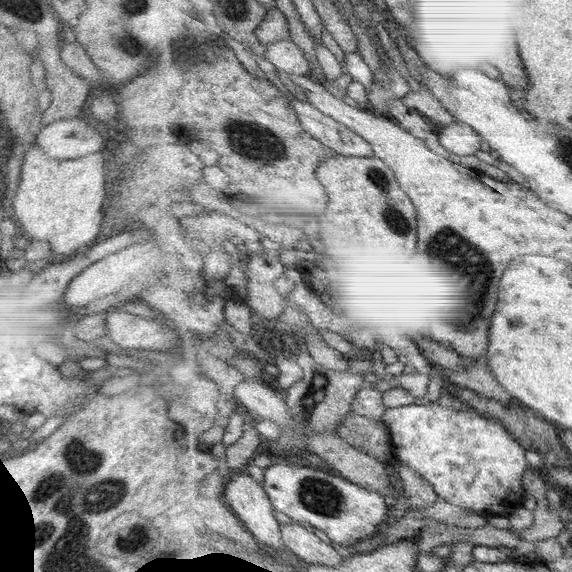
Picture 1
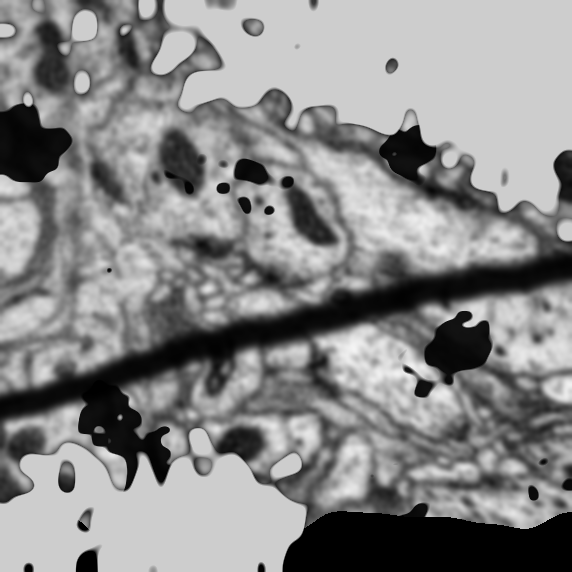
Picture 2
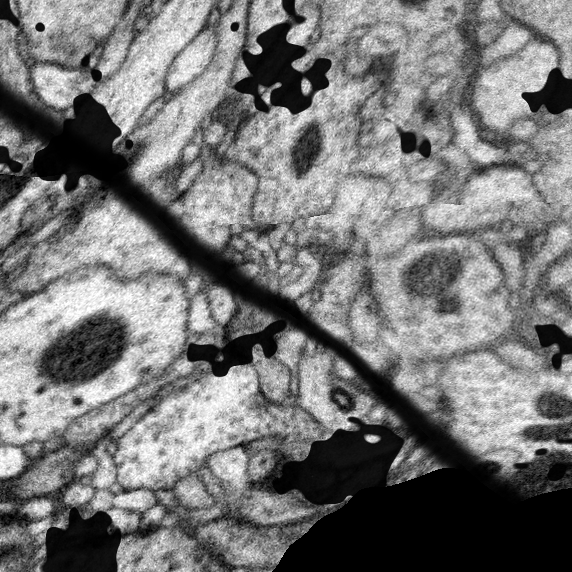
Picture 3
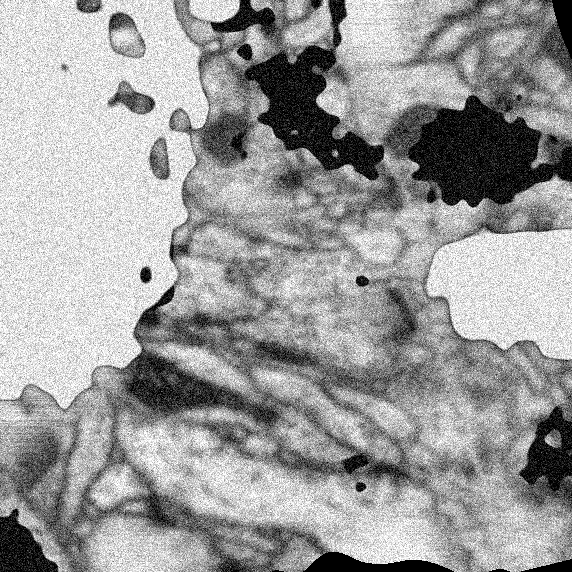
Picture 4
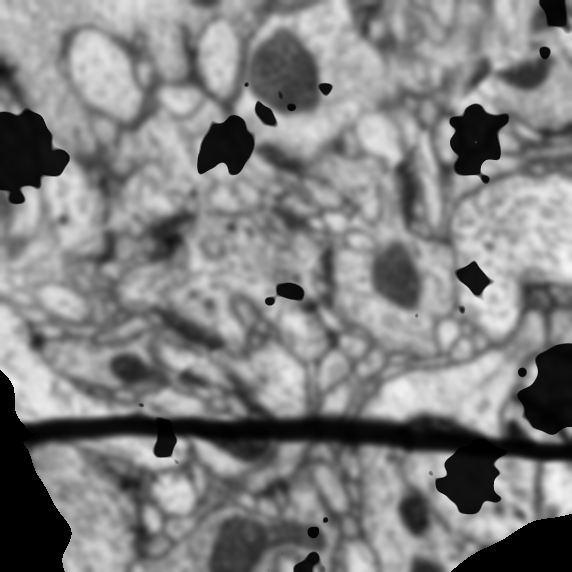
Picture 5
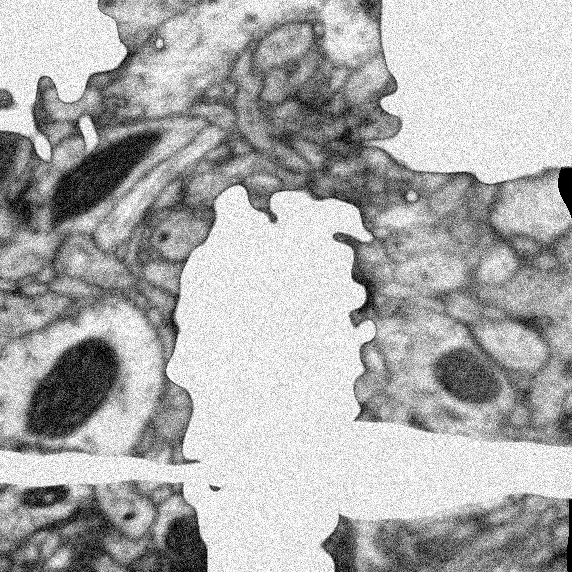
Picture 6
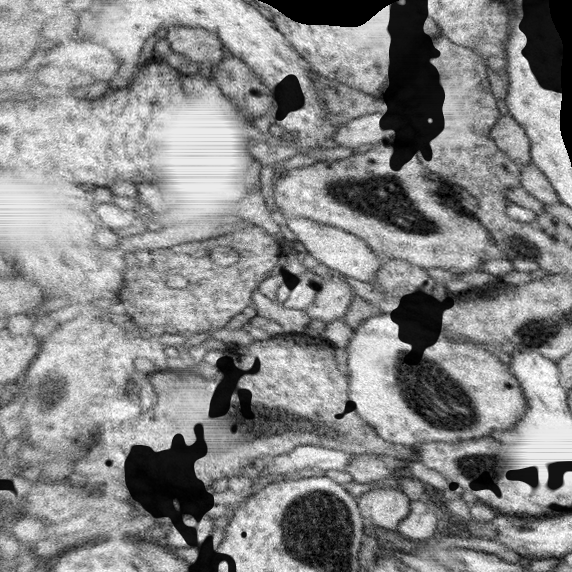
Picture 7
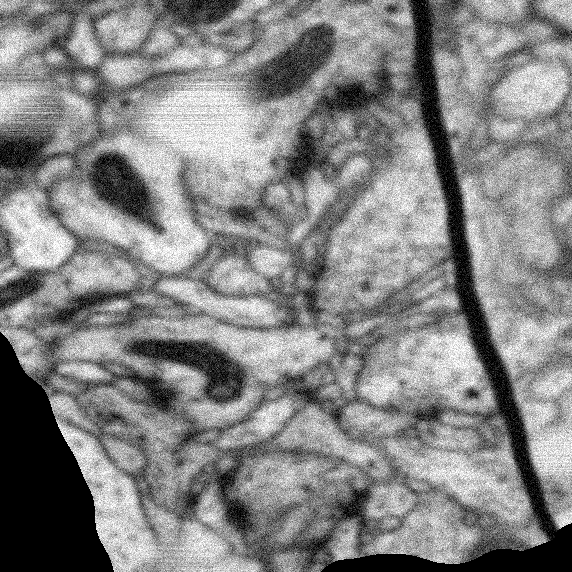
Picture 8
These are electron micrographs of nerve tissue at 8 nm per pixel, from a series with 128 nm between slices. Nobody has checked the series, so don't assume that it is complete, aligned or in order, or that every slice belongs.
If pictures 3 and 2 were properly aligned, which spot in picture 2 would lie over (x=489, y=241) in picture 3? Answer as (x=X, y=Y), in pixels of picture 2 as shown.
(x=14, y=356)

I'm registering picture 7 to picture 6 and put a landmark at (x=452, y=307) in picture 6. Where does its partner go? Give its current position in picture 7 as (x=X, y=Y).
(x=56, y=314)

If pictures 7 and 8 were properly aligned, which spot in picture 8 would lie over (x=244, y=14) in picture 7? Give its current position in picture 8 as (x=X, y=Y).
(x=402, y=467)

